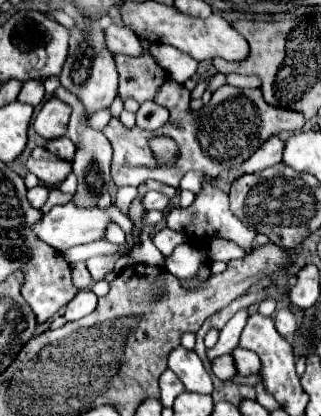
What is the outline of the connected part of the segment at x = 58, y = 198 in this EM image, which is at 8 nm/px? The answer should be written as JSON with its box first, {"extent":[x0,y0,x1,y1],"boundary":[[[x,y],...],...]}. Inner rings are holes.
{"extent":[42,189,72,213],"boundary":[[[54,189],[54,191],[50,191],[50,197],[48,197],[48,201],[44,203],[42,213],[50,211],[50,207],[54,207],[54,205],[62,205],[62,203],[68,203],[68,201],[72,201],[72,197],[70,197],[70,195],[66,195],[66,193],[62,193],[62,191]]]}

